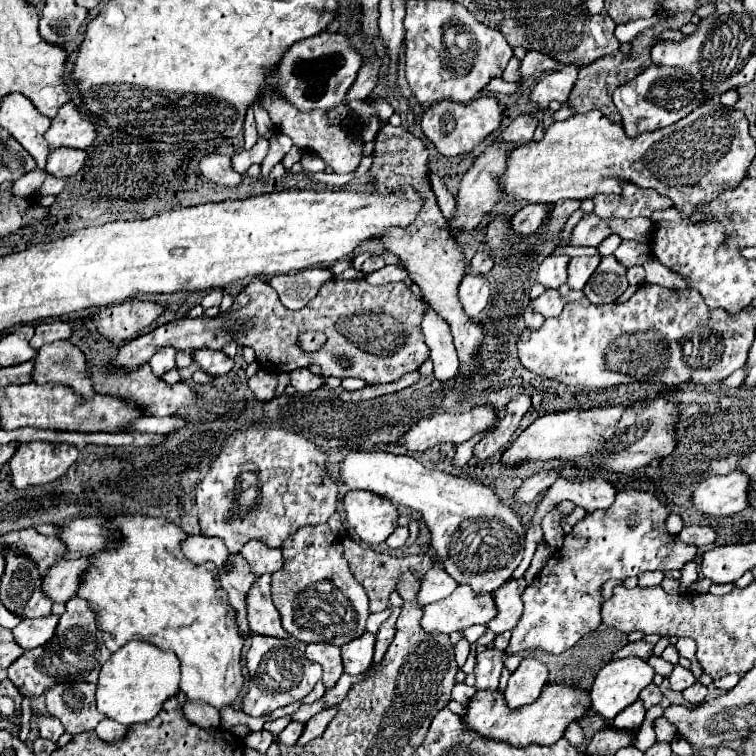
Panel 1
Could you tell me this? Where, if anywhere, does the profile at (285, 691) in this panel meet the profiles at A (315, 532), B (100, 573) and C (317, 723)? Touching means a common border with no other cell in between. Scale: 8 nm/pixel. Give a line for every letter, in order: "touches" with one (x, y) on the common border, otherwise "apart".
A: touches (297, 640)
B: touches (243, 692)
C: apart

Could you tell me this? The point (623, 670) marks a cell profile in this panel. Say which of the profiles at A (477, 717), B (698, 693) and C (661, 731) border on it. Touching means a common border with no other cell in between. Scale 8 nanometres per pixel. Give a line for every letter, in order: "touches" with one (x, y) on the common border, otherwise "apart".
A: touches (590, 698)
B: apart
C: apart

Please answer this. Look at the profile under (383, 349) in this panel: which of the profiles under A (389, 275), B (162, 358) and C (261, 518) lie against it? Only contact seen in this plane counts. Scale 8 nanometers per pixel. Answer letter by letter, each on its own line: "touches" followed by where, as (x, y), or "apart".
A: touches (383, 283)
B: touches (161, 349)
C: apart

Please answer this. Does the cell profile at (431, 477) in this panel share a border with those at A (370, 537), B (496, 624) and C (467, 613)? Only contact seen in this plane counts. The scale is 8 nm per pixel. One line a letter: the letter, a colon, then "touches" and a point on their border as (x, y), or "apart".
A: touches (377, 494)
B: touches (501, 585)
C: touches (474, 590)

